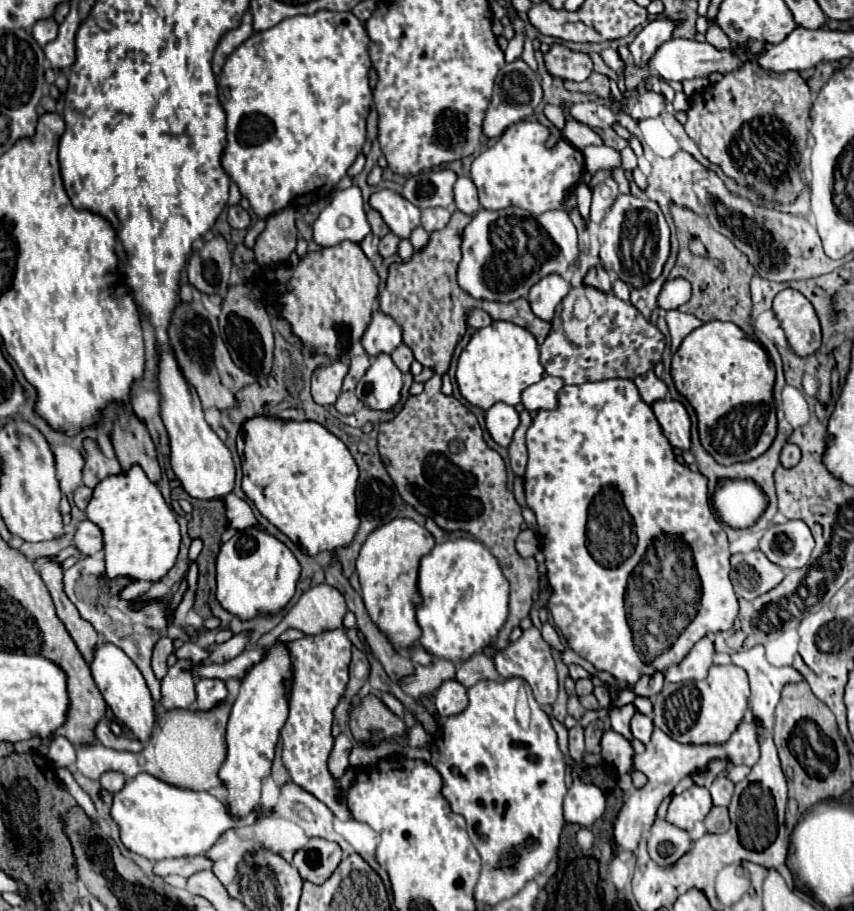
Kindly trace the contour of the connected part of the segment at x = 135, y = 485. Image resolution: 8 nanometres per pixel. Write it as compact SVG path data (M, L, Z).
M135 465L127 475L103 479L93 489L93 497L87 505L87 517L103 533L107 577L129 579L129 583L119 593L123 601L143 597L175 565L181 545L179 523L173 511L167 507L159 487L147 479L141 467Z

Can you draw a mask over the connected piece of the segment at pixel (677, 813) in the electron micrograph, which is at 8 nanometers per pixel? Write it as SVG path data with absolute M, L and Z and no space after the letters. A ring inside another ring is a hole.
M693 785L691 789L683 791L681 795L673 795L667 811L667 821L679 829L691 831L695 823L703 821L709 809L713 807L711 795L705 787Z

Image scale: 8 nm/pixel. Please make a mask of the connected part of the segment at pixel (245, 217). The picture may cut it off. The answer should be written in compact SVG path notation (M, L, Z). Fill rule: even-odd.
M235 205L235 207L229 207L229 225L233 229L247 229L251 219L249 219L249 213L241 207L241 205Z

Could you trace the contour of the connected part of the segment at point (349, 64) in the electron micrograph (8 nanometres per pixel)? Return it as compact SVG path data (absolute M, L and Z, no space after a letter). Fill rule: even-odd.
M317 11L313 15L297 15L287 17L281 21L281 25L275 25L273 29L253 33L247 41L243 41L225 61L223 71L219 75L219 101L227 113L227 147L223 153L223 169L231 177L233 183L237 183L241 195L251 203L253 211L259 217L269 217L271 213L285 209L285 207L297 207L297 205L309 205L317 201L319 197L327 197L335 185L345 177L349 165L355 161L355 157L361 153L361 147L365 143L365 119L369 113L369 107L373 103L373 95L369 89L369 53L367 53L369 37L365 33L363 23L353 13L333 13L333 11Z

